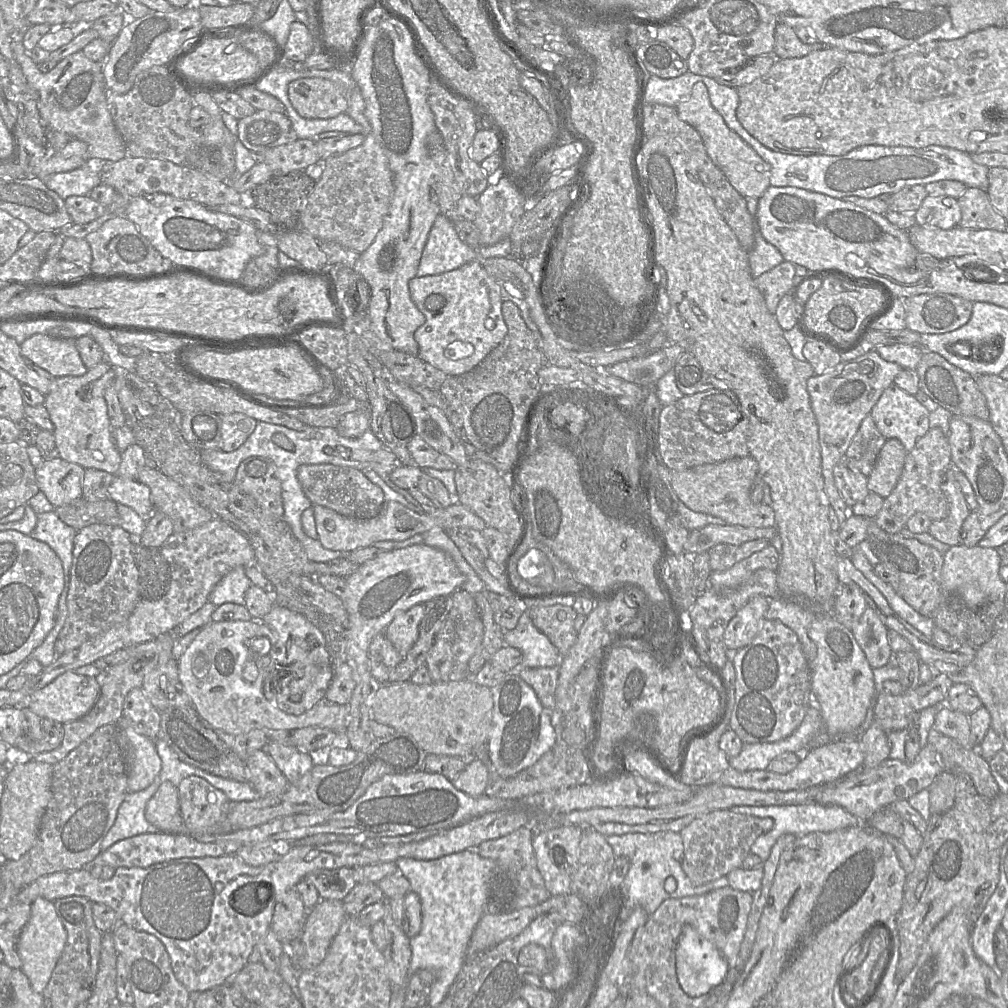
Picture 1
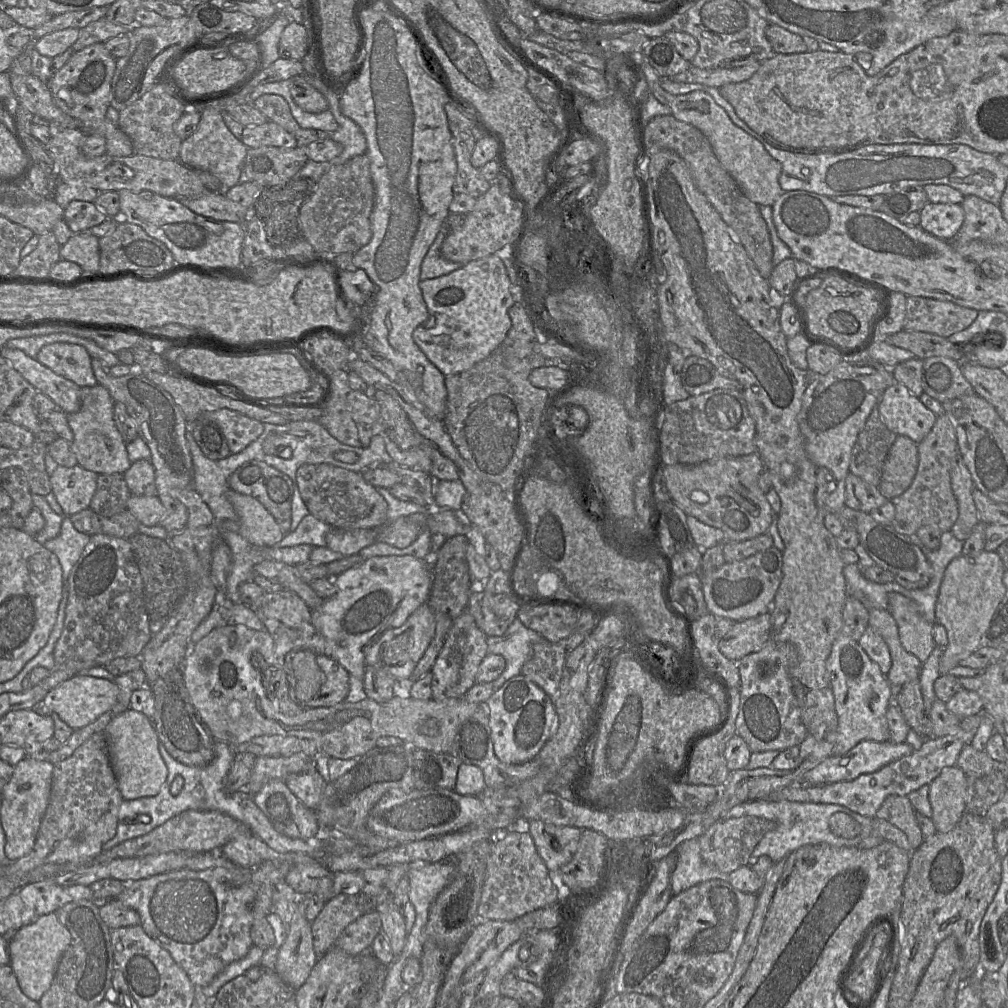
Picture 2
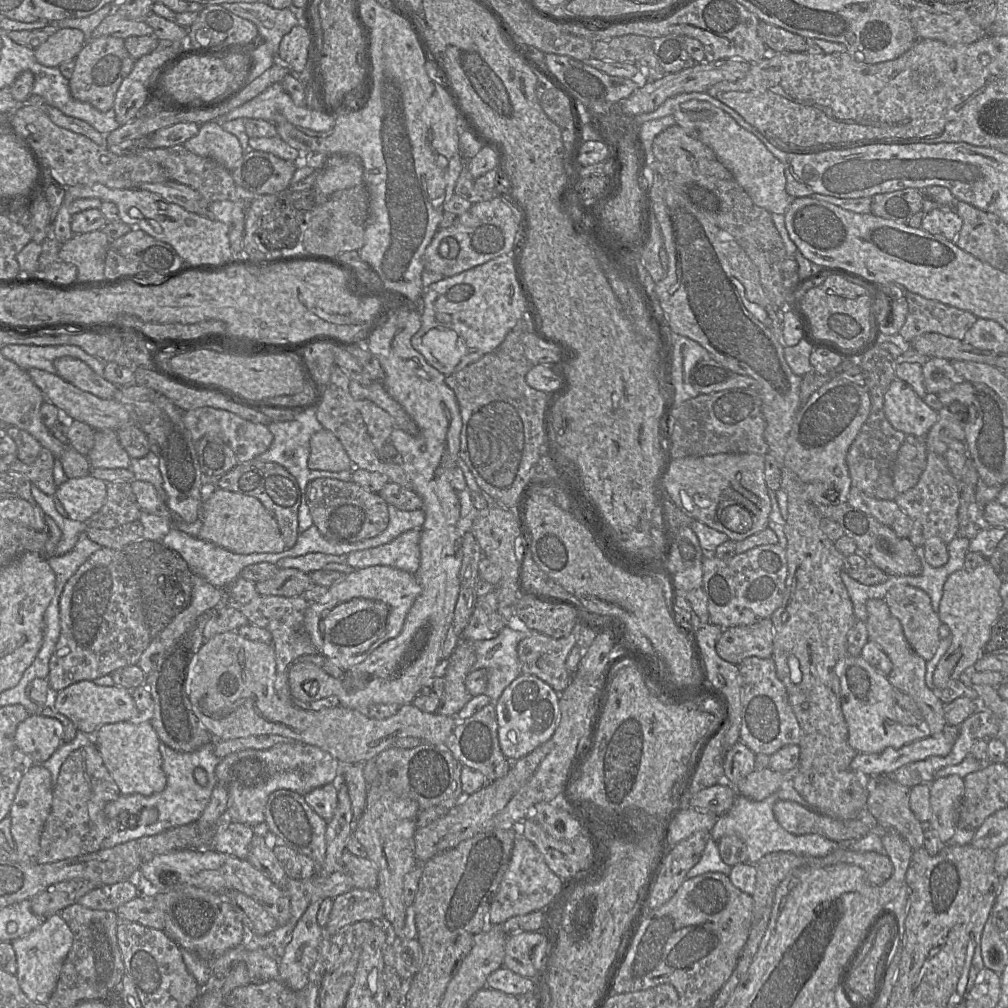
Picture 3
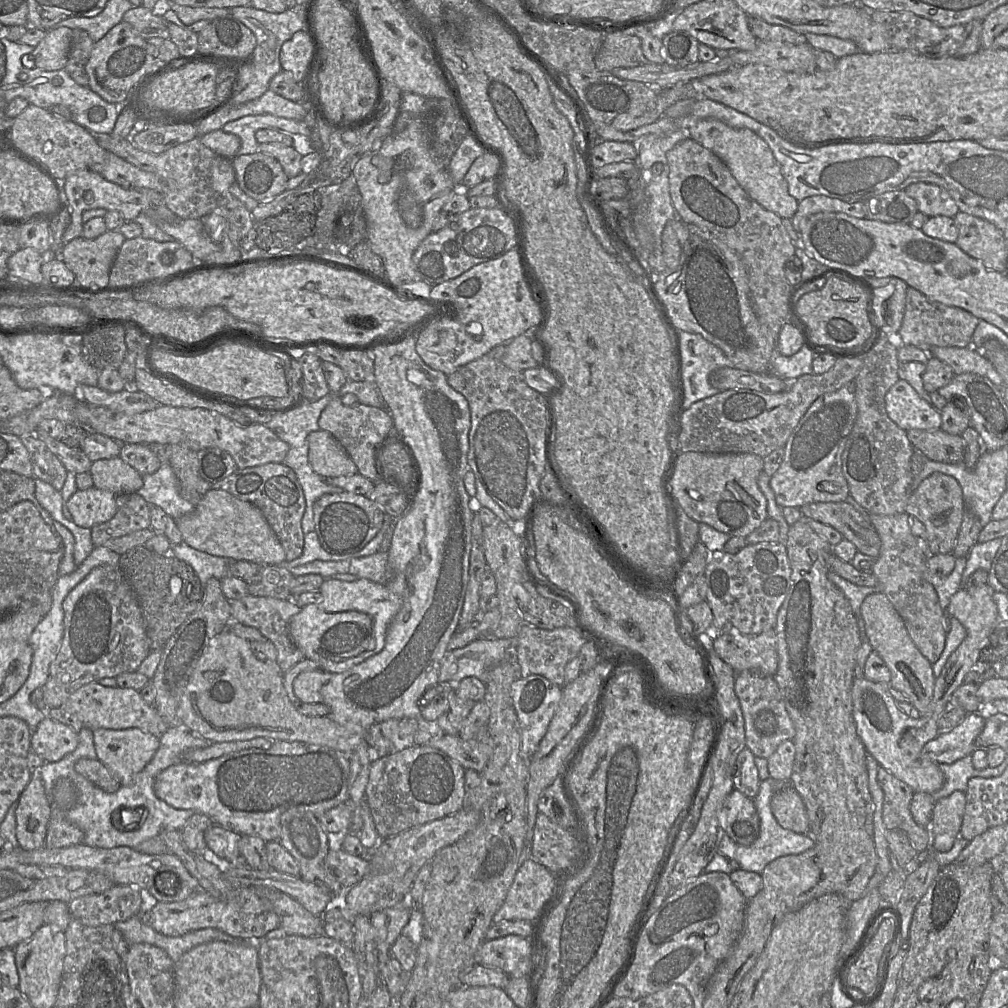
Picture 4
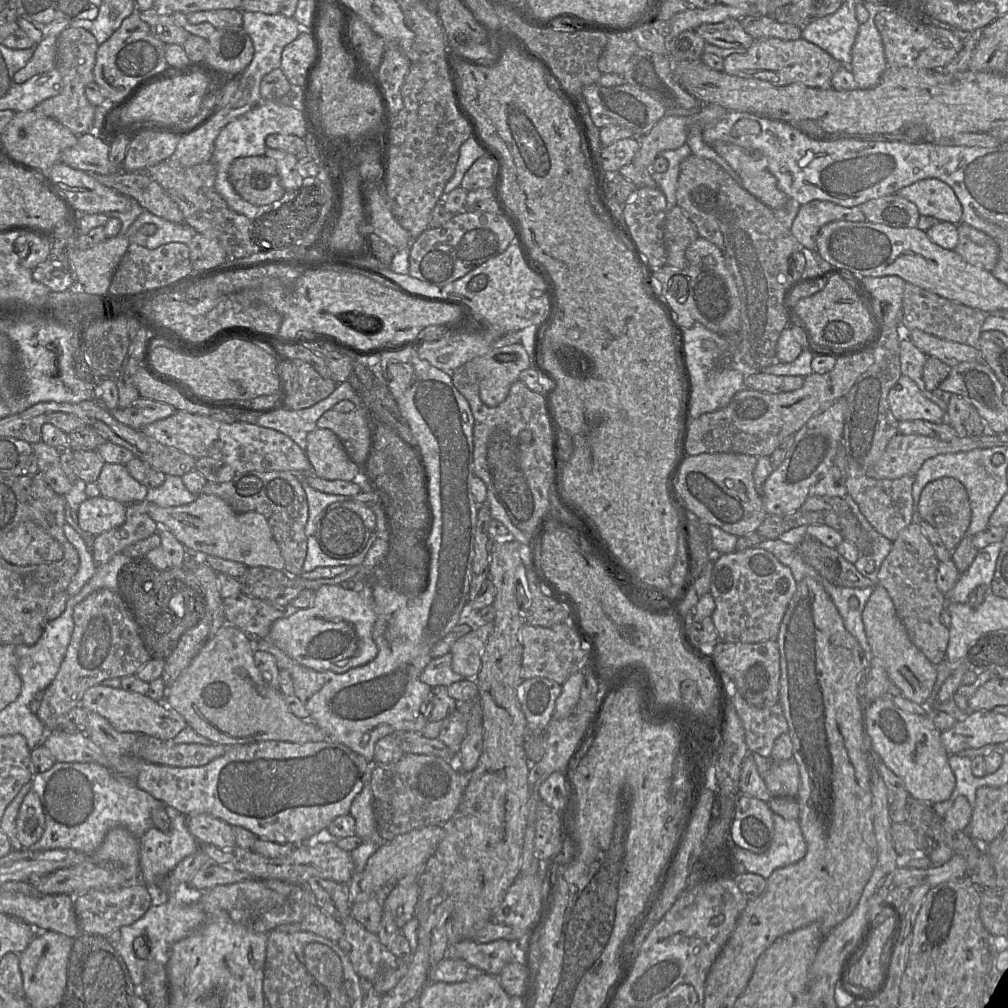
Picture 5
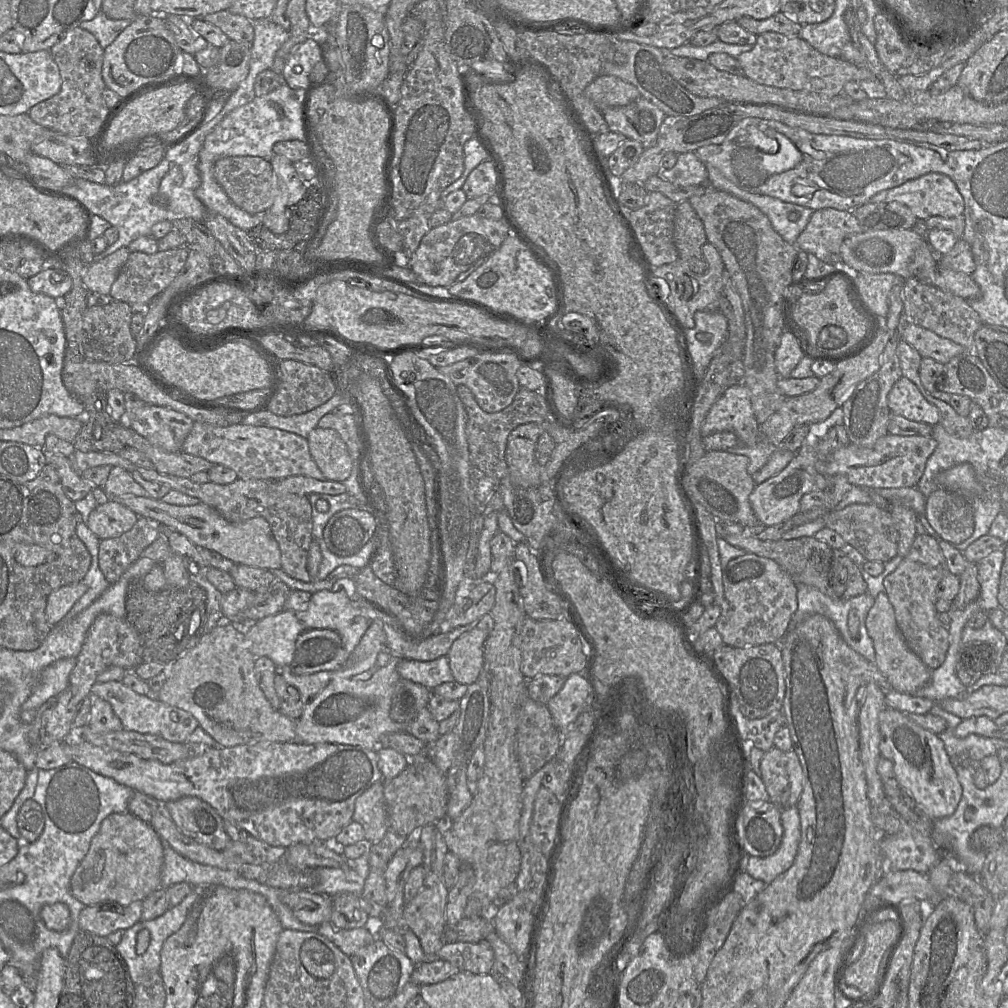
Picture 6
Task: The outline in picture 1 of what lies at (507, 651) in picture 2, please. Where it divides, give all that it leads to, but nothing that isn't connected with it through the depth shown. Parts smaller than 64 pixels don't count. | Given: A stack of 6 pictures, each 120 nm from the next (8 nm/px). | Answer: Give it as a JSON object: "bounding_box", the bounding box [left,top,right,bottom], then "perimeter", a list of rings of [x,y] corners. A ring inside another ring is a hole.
{"bounding_box":[504,609,561,674],"perimeter":[[[527,609],[513,630],[504,631],[504,645],[519,649],[523,655],[520,664],[506,674],[518,674],[526,668],[560,666],[561,654],[549,638],[532,622]]]}

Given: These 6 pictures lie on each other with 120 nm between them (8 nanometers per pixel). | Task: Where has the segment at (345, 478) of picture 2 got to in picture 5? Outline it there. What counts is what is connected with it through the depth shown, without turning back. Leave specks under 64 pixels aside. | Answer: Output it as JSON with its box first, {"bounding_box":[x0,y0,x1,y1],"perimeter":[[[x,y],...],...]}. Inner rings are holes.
{"bounding_box":[315,498,376,559],"perimeter":[[[352,498],[335,502],[324,509],[317,522],[315,537],[322,551],[332,558],[350,559],[365,547],[376,528],[376,515],[369,507]]]}

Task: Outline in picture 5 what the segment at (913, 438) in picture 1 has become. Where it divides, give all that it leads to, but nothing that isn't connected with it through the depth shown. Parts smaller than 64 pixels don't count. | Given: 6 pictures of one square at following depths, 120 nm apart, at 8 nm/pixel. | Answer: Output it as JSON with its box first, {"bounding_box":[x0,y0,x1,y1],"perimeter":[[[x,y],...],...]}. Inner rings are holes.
{"bounding_box":[888,376,946,424],"perimeter":[[[900,376],[888,393],[890,410],[898,421],[926,420],[935,424],[946,421],[946,413],[926,398],[908,376]]]}

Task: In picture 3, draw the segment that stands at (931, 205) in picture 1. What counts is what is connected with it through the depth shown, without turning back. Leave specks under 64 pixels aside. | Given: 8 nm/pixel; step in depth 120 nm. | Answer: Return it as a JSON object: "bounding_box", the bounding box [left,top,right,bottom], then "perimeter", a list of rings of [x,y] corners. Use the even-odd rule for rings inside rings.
{"bounding_box":[921,207,963,241],"perimeter":[[[938,207],[927,212],[921,228],[934,235],[941,235],[949,241],[955,241],[963,225],[961,217],[952,207]]]}

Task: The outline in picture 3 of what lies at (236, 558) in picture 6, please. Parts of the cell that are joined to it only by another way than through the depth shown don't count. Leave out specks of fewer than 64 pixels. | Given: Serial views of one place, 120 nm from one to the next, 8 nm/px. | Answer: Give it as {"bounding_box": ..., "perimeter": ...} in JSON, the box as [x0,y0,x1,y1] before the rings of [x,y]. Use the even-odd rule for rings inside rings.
{"bounding_box":[197,488,286,554],"perimeter":[[[216,488],[210,498],[203,503],[201,510],[202,527],[197,538],[212,542],[237,554],[280,553],[286,549],[285,542],[276,520],[255,497],[222,488]]]}

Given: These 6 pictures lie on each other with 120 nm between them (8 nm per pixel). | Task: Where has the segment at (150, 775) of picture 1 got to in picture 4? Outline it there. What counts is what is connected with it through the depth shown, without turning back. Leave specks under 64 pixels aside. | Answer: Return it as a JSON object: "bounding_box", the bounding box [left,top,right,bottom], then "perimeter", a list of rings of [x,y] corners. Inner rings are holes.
{"bounding_box":[93,728,160,786],"perimeter":[[[140,728],[93,730],[97,759],[102,762],[121,786],[130,785],[135,776],[151,761],[160,745],[160,738]]]}

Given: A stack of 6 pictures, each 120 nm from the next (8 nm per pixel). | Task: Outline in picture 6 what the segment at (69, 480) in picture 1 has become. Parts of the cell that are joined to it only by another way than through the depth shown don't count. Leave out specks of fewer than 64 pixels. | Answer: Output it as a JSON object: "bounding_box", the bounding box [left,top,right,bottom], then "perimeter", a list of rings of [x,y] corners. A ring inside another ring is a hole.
{"bounding_box":[87,500,139,539],"perimeter":[[[113,500],[97,505],[90,513],[87,527],[100,539],[111,539],[129,531],[139,516],[131,509]]]}

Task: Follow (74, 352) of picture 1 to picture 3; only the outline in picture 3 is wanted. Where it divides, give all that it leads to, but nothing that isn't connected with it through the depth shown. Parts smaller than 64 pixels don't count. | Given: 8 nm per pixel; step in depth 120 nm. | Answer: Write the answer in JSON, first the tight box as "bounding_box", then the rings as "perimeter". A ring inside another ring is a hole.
{"bounding_box":[54,356,119,399],"perimeter":[[[64,356],[54,361],[59,377],[102,399],[119,399],[119,388],[95,373],[85,362]]]}

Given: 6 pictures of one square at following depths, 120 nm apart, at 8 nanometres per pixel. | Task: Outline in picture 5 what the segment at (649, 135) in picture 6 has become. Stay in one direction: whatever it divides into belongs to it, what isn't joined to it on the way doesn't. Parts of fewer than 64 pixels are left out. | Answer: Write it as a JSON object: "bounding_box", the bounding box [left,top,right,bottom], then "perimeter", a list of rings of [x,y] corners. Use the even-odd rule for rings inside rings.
{"bounding_box":[582,83,667,137],"perimeter":[[[598,83],[587,85],[582,90],[593,123],[599,128],[617,125],[629,128],[633,137],[646,135],[655,124],[667,114],[667,108],[657,99],[631,84],[603,87]]]}

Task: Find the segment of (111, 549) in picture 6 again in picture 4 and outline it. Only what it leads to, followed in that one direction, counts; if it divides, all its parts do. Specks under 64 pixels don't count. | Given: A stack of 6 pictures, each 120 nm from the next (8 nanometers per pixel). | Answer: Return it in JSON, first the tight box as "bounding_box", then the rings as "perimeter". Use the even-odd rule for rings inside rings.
{"bounding_box":[91,492,151,546],"perimeter":[[[138,492],[116,495],[116,505],[117,511],[112,519],[91,528],[94,546],[103,546],[110,539],[151,527],[150,504]]]}

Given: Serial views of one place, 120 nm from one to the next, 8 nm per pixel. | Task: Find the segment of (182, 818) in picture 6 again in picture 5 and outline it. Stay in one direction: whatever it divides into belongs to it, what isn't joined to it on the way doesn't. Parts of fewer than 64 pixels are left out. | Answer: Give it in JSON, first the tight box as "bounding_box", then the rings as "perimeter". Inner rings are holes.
{"bounding_box":[187,814,236,848],"perimeter":[[[208,814],[187,816],[187,827],[199,844],[210,844],[218,848],[236,846],[233,826]]]}

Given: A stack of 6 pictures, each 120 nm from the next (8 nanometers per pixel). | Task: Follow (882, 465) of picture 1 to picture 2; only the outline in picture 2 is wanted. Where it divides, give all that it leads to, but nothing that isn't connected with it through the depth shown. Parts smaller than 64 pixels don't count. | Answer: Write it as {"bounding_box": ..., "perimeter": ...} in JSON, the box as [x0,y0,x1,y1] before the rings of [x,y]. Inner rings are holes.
{"bounding_box":[878,435,918,500],"perimeter":[[[897,435],[885,459],[878,490],[888,500],[901,495],[913,482],[917,468],[918,443]]]}

